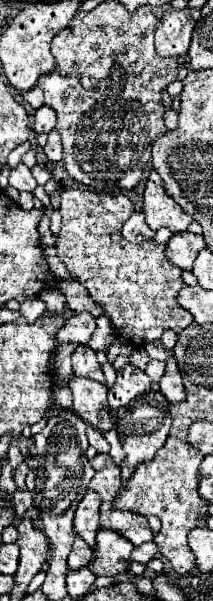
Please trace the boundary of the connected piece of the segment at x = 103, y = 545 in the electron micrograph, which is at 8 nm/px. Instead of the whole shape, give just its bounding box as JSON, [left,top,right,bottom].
[89,529,133,577]

